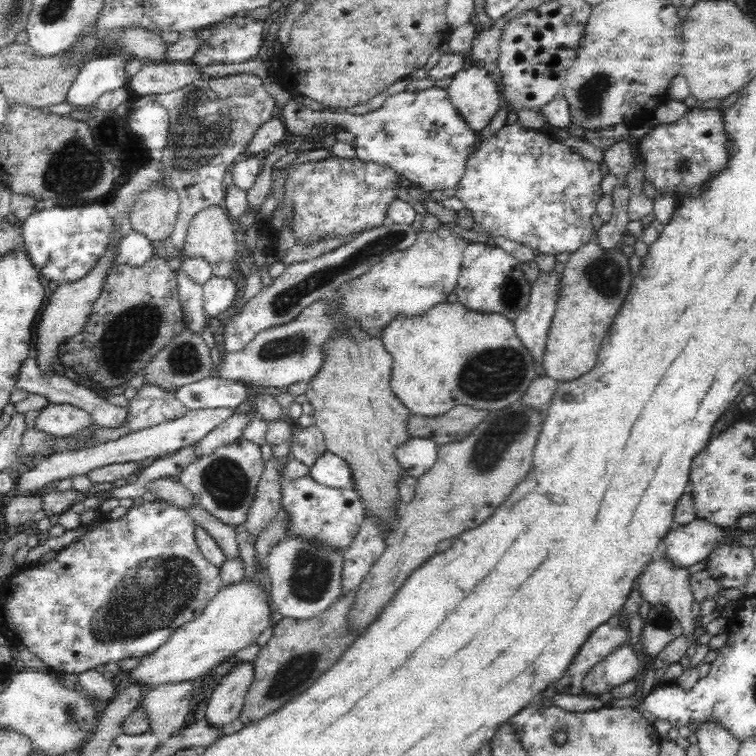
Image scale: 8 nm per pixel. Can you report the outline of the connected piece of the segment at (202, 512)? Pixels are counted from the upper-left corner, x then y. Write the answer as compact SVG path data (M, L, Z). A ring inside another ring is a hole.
M198 502L180 506L180 508L186 512L186 516L192 520L194 526L204 528L204 530L218 542L218 546L222 548L226 560L240 556L238 544L236 544L236 532L234 532L230 526L222 524L214 514L210 514L210 512L208 512L206 508L202 508L202 504L198 504Z

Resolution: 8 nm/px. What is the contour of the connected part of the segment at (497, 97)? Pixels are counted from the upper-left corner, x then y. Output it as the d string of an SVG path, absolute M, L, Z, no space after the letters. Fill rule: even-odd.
M470 64L460 70L452 78L448 94L460 116L476 132L482 132L504 104L504 92L486 64Z

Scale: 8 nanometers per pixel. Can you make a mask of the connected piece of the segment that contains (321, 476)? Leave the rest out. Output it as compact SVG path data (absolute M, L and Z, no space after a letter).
M330 450L322 458L318 458L318 462L310 470L310 476L320 486L328 486L336 490L352 490L356 486L350 462Z

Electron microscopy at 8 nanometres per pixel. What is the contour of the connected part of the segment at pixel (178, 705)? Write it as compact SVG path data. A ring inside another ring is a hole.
M192 682L154 686L138 706L146 716L148 732L164 740L176 736L192 718L192 692Z

